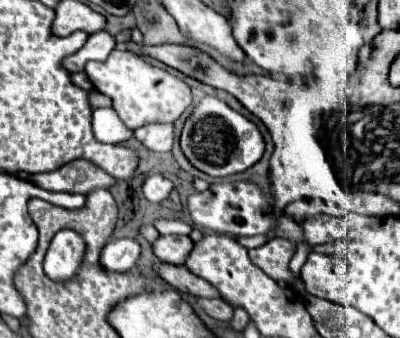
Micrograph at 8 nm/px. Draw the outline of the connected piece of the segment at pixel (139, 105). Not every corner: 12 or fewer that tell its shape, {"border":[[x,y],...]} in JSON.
{"border":[[132,52],[88,62],[130,130],[174,122],[190,88]]}

